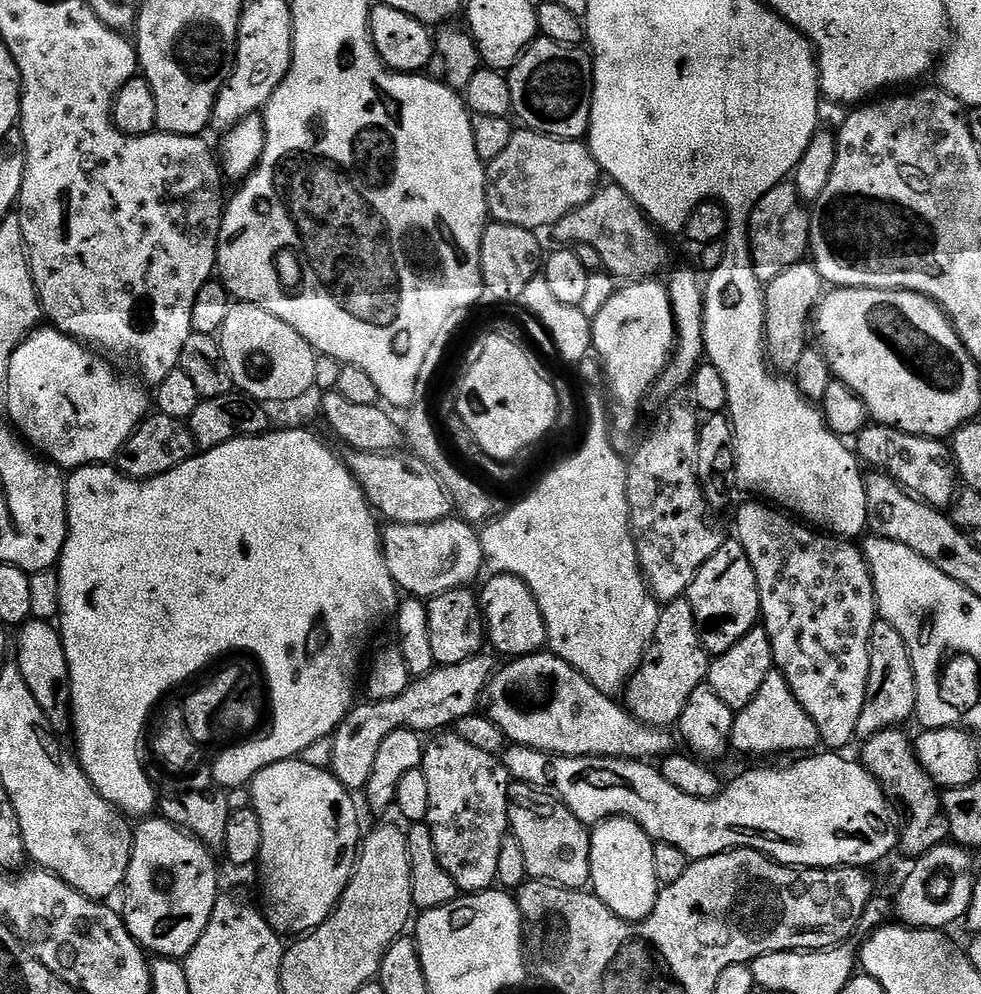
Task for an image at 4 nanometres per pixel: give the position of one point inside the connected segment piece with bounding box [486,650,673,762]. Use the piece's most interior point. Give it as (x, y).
(539, 701)

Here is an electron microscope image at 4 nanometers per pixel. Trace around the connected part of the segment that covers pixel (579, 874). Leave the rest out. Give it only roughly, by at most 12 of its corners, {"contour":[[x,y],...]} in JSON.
{"contour":[[508,789],[531,879],[589,887],[592,838],[562,801]]}

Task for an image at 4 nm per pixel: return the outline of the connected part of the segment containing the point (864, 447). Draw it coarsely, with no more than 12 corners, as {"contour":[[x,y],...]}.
{"contour":[[873,423],[854,448],[869,469],[932,508],[958,495],[943,439]]}

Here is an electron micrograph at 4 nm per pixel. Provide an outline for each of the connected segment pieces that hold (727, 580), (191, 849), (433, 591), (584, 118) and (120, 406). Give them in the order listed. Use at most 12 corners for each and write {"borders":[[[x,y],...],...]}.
{"borders":[[[739,539],[702,565],[686,599],[713,657],[761,619]],[[166,819],[132,833],[124,925],[183,958],[218,895],[213,853]],[[459,518],[388,522],[397,589],[431,598],[486,568],[480,532]],[[540,36],[507,73],[527,131],[584,140],[592,56]],[[51,326],[10,358],[7,419],[61,470],[115,461],[149,393]]]}

